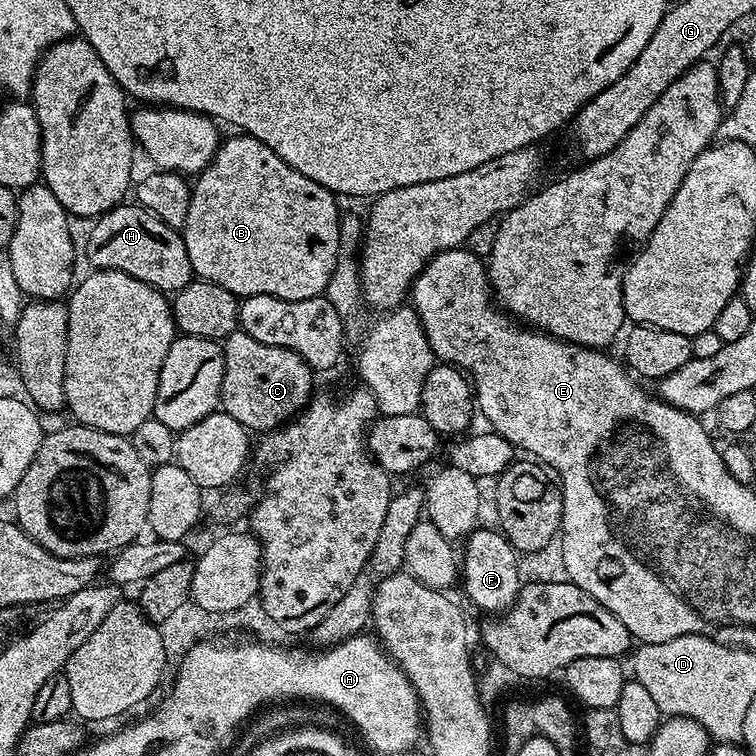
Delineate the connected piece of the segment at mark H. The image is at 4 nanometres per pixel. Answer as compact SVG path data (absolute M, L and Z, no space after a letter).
M121 202L109 212L95 217L91 224L92 229L88 232L88 260L93 269L116 268L165 294L178 293L192 283L194 273L190 266L190 254L186 254L183 235L139 204Z

